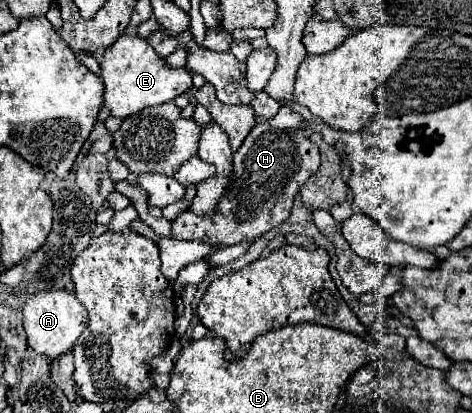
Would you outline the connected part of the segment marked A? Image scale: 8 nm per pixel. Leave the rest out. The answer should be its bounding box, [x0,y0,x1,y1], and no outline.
[24,289,88,359]

